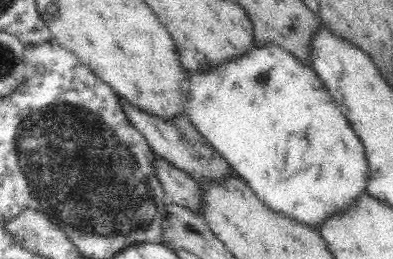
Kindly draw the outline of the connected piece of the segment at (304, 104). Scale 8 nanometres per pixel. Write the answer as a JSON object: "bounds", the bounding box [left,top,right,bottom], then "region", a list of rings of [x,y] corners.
{"bounds":[181,41,368,228],"region":[[[265,41],[263,45],[251,45],[251,49],[247,49],[245,53],[235,55],[235,57],[227,57],[221,65],[201,69],[199,73],[197,73],[197,70],[195,73],[185,71],[183,98],[185,98],[185,101],[181,105],[181,115],[189,119],[189,122],[195,126],[197,132],[227,161],[227,164],[231,166],[232,172],[251,189],[256,199],[259,199],[267,208],[273,209],[281,216],[286,216],[317,228],[319,223],[323,223],[323,221],[332,217],[332,214],[345,210],[353,201],[356,201],[356,197],[366,191],[368,183],[367,158],[363,153],[363,144],[359,142],[359,138],[351,129],[347,118],[341,113],[326,85],[319,79],[311,64],[299,61],[293,53],[289,53],[272,41]]]}

